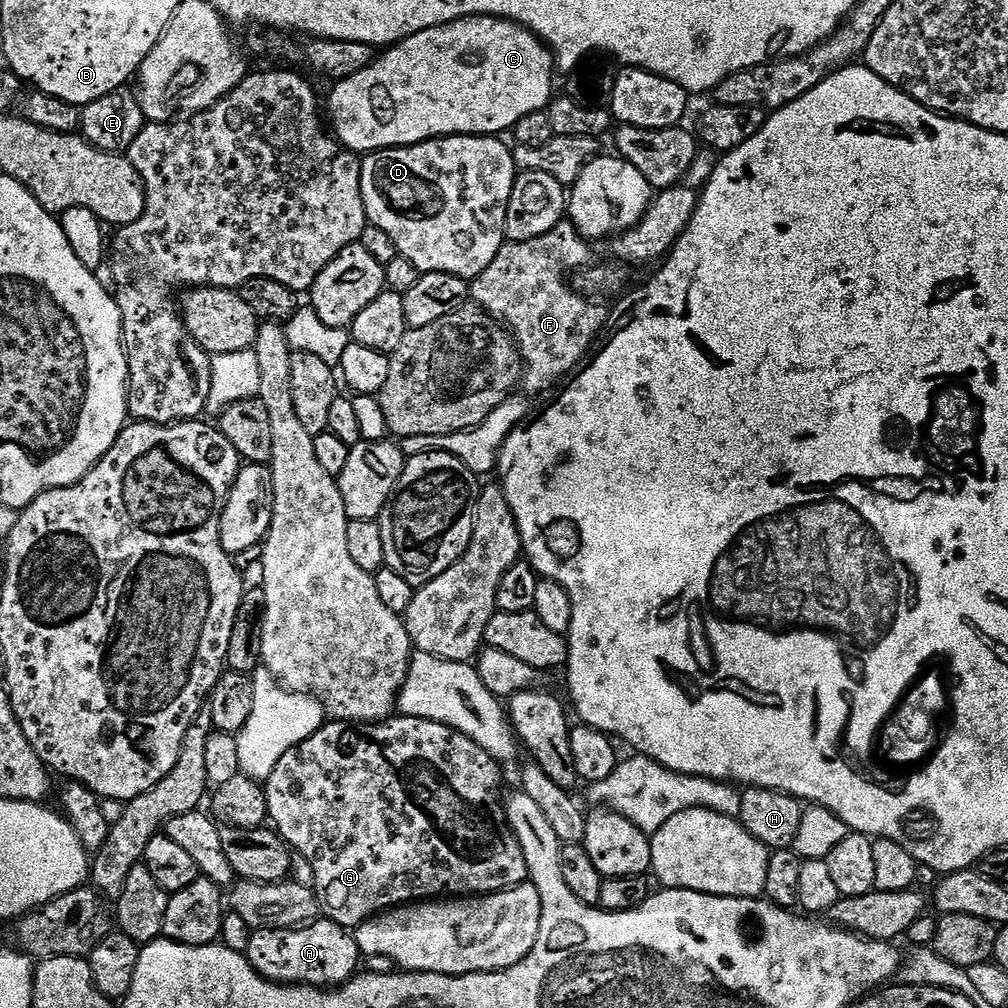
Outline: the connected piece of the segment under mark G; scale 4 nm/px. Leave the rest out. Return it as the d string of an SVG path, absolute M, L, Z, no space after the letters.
M396 714L380 721L379 724L325 722L313 736L306 738L306 742L282 754L278 766L274 766L263 789L268 803L268 820L271 827L279 832L284 843L293 852L300 852L302 858L306 858L306 862L310 862L310 867L314 869L314 891L317 900L320 901L321 913L335 924L355 930L371 916L379 916L390 908L437 898L487 896L489 892L505 892L508 888L517 888L519 884L528 880L526 854L522 854L522 846L508 824L508 813L502 796L500 800L500 783L504 780L500 768L501 761L483 752L466 734L442 722L430 722L426 718Z

